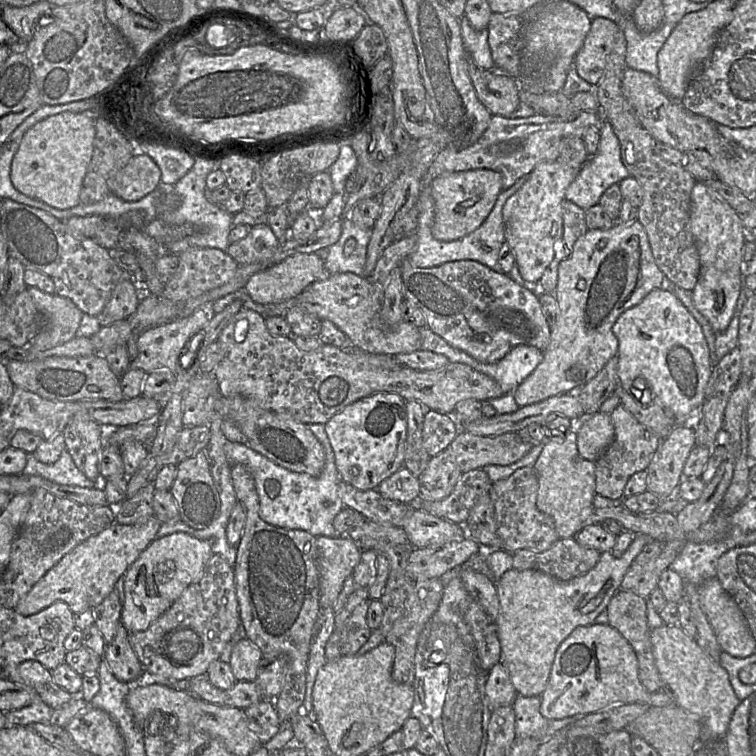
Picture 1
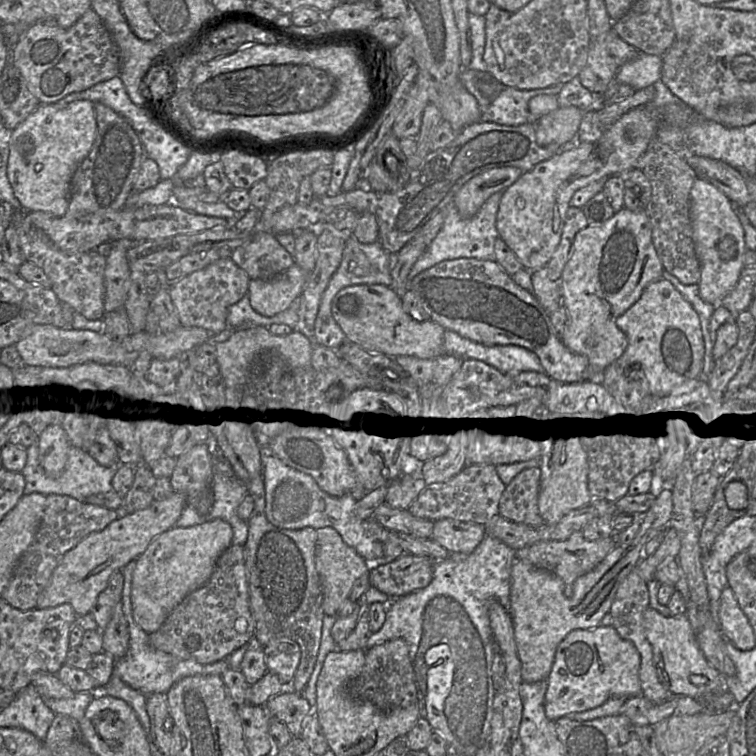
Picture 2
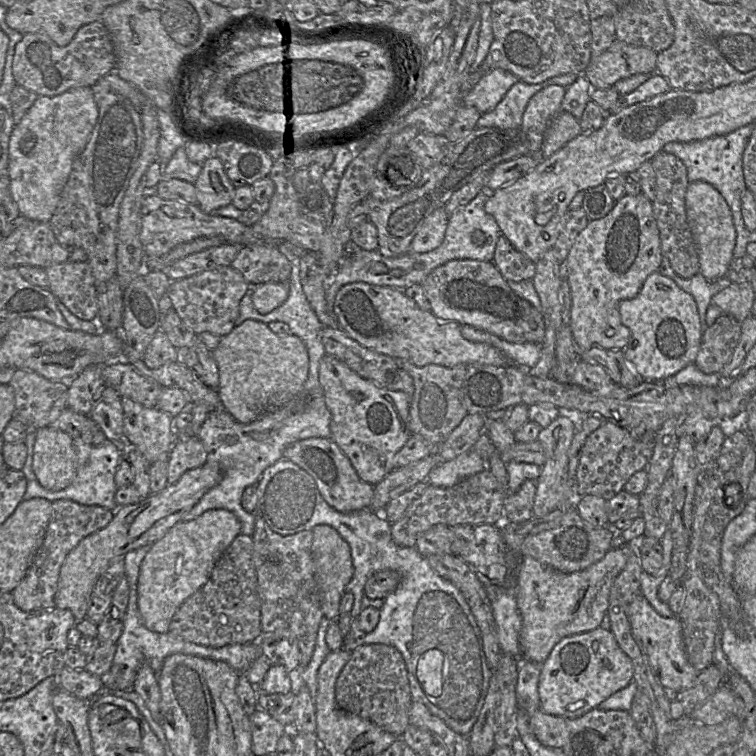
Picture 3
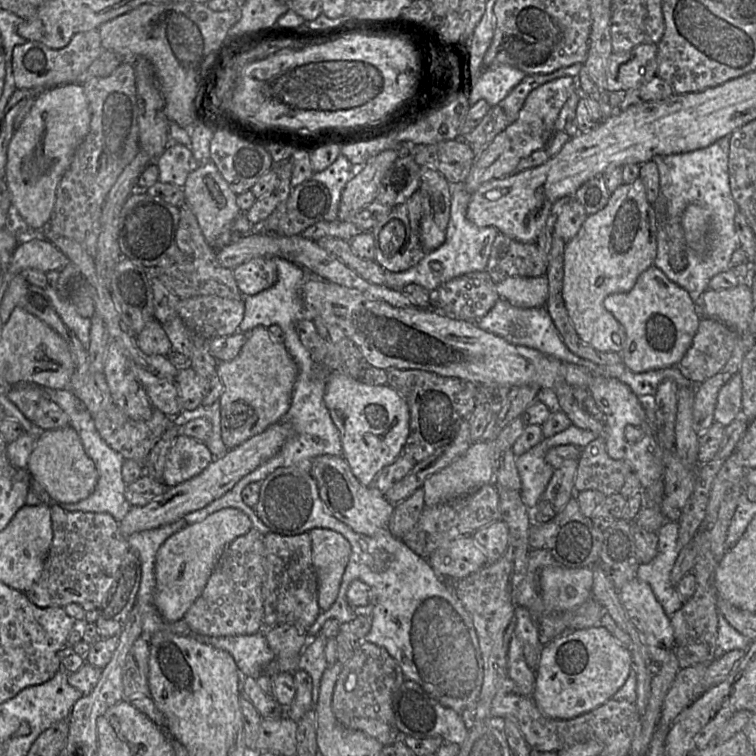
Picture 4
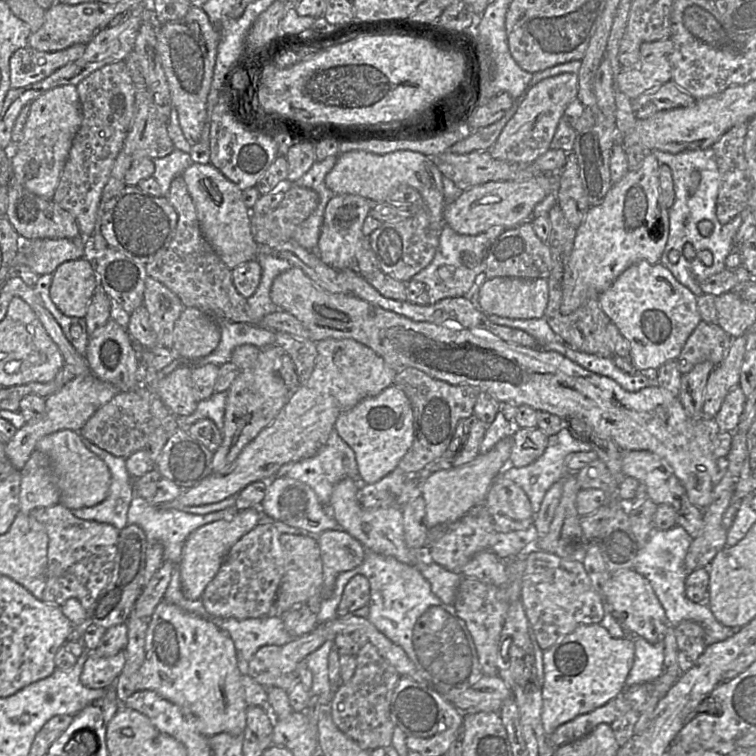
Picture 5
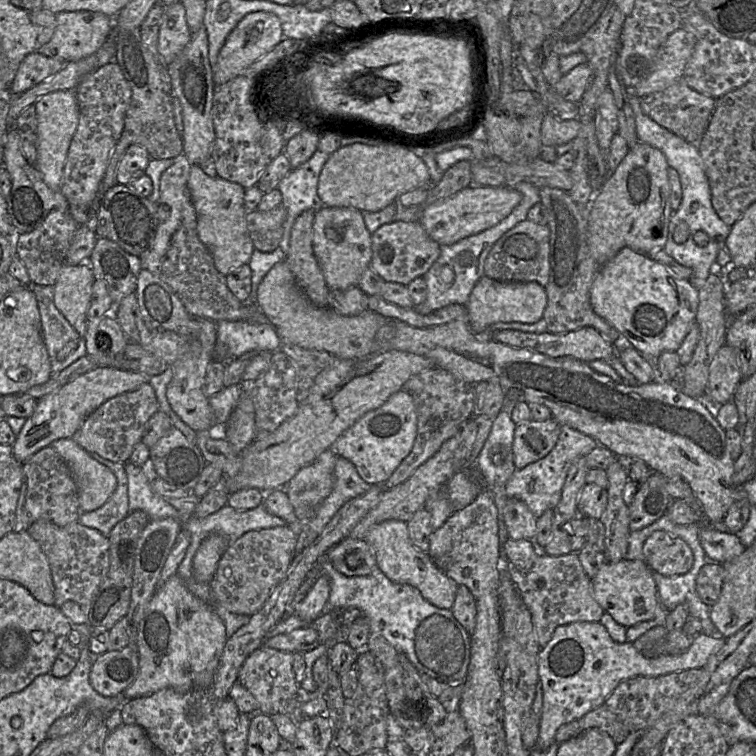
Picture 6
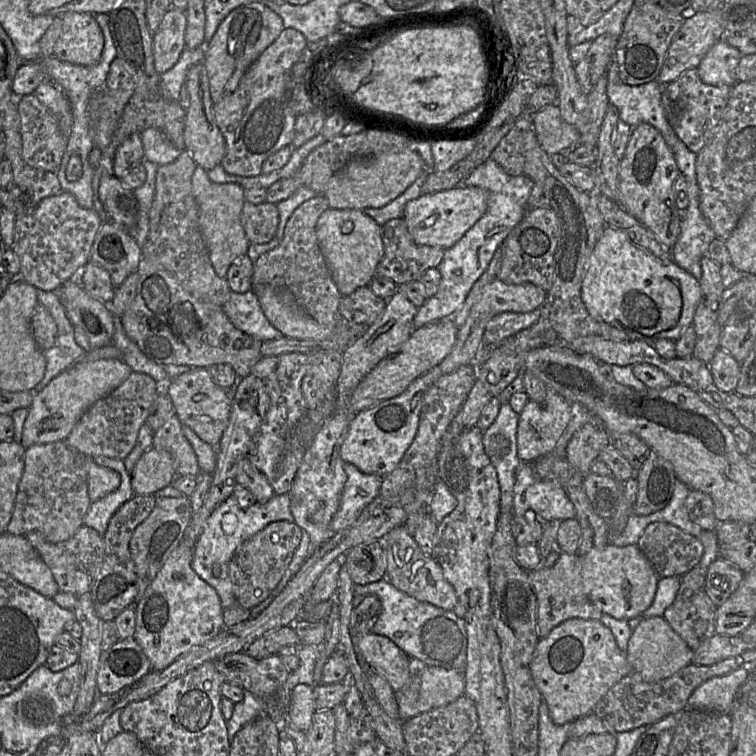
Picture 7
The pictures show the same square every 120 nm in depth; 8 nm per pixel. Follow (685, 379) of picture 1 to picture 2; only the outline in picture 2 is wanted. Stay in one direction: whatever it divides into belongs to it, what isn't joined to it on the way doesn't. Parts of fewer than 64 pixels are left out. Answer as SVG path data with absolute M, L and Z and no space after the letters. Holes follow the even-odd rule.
M663 277L651 282L643 290L640 298L616 319L617 327L625 333L628 345L616 363L626 371L629 380L636 380L644 372L646 381L656 394L666 394L683 386L690 386L703 377L705 353L700 319L691 304Z

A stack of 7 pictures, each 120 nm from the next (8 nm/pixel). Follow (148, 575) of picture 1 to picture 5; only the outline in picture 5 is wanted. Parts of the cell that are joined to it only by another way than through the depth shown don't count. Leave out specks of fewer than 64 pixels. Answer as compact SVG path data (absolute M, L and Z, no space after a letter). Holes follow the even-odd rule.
M250 508L238 513L230 520L217 520L192 532L185 541L179 563L181 589L185 598L200 599L206 586L216 576L231 547L246 533L251 531L261 517L259 508Z

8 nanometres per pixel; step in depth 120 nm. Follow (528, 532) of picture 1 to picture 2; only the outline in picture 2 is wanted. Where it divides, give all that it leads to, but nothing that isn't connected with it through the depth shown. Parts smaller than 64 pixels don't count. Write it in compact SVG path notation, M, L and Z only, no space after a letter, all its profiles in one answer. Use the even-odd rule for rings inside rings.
M540 468L523 470L506 485L499 501L499 515L505 519L532 527L544 523L538 509Z

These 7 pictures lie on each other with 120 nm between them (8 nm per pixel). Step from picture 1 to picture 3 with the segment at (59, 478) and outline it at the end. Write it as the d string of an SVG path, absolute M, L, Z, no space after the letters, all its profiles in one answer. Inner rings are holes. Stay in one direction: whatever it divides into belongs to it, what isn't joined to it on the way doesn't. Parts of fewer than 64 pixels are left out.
M30 427L29 431L27 432L27 437L24 441L27 447L27 458L21 471L23 471L26 477L27 487L23 499L29 500L31 498L41 497L50 502L65 499L83 505L101 506L115 513L118 506L115 502L114 496L118 488L114 482L114 475L118 468L118 464L123 458L122 453L119 451L116 445L108 439L105 439L99 445L90 445L84 443L81 437L74 438L73 447L77 457L75 477L72 483L66 488L60 491L49 491L39 484L32 468L35 430L37 429L32 429L32 427Z

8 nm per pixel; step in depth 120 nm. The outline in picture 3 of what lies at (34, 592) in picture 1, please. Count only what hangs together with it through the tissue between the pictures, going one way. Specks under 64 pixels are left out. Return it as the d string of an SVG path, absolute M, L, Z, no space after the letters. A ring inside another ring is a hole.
M207 463L202 467L187 471L174 484L162 491L150 494L138 503L118 507L112 521L104 528L83 538L65 557L59 572L55 606L70 610L75 619L86 618L92 589L101 575L115 560L145 545L152 545L161 539L222 479L223 473L218 463Z

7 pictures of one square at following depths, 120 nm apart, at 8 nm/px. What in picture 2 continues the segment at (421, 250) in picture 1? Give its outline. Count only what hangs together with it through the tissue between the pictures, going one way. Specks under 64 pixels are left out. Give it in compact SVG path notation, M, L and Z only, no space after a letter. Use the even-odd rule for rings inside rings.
M504 190L491 195L481 206L479 211L471 218L463 218L452 202L441 210L446 211L446 217L442 228L436 237L428 245L424 254L414 263L408 276L408 283L419 273L446 260L458 258L475 258L484 261L496 261L494 246L499 237L496 228L496 219L500 200Z

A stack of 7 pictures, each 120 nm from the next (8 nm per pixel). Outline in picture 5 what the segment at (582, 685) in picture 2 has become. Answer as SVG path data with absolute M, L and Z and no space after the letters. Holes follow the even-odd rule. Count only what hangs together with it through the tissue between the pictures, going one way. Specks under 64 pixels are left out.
M600 624L580 625L543 651L541 720L549 738L562 724L605 705L624 690L633 666L635 644L629 635L614 638Z

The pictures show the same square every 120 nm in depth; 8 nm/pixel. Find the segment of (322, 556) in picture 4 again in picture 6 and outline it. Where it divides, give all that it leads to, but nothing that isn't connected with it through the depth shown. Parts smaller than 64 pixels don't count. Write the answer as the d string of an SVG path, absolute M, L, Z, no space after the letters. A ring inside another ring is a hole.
M346 537L326 553L333 567L346 576L369 575L377 566L376 555L365 539Z

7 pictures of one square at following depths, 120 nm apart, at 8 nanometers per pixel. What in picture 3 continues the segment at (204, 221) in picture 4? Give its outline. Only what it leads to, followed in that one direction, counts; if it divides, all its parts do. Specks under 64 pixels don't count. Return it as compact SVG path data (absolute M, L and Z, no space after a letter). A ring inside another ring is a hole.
M218 157L207 159L194 183L197 205L205 213L214 213L220 207L232 203L235 187L227 177Z

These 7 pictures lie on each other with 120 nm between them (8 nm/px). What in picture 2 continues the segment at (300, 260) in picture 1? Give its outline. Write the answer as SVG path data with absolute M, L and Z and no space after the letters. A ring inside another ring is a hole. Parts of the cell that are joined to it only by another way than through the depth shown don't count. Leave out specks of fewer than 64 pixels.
M294 263L272 279L250 279L247 296L251 307L255 312L266 317L286 310L301 294L308 274Z

